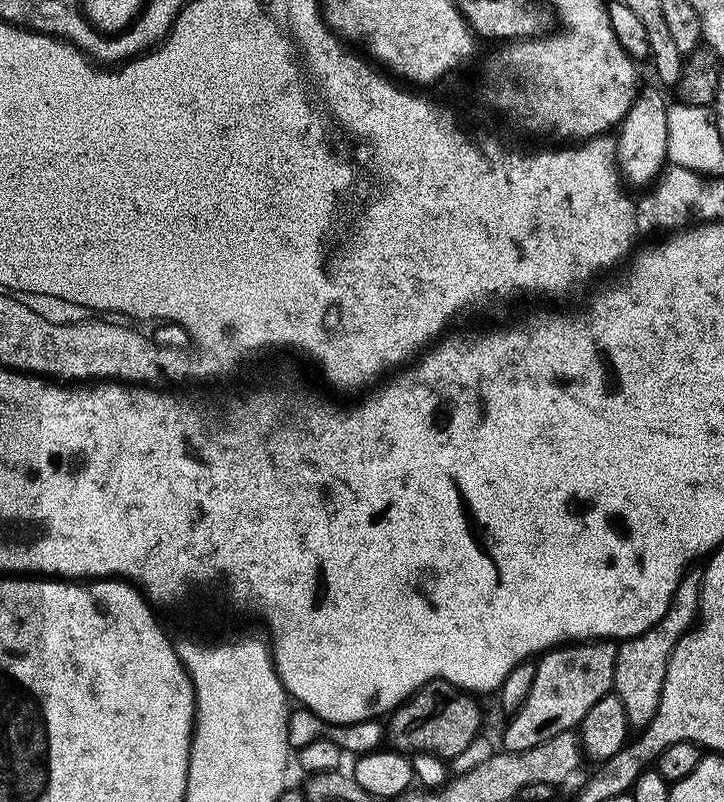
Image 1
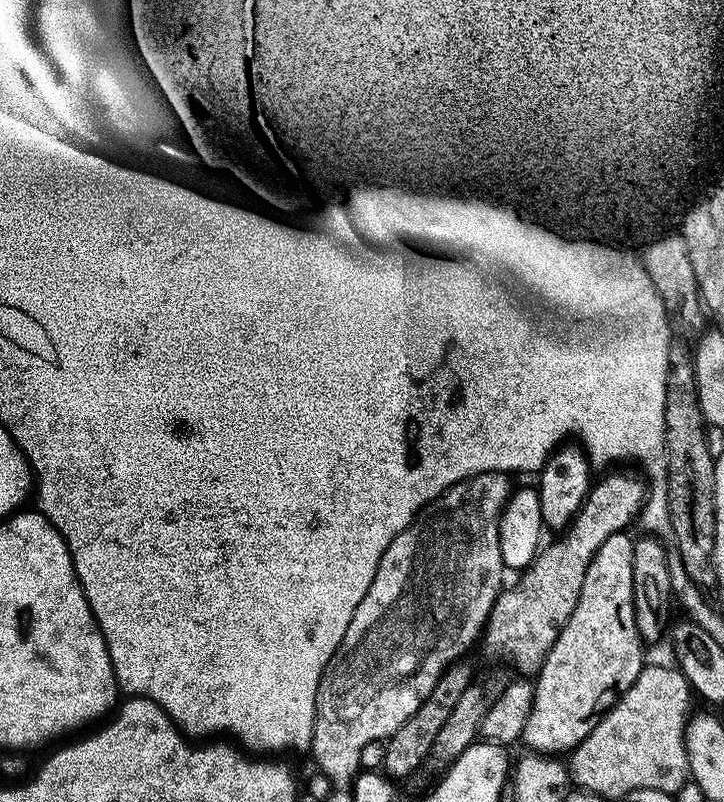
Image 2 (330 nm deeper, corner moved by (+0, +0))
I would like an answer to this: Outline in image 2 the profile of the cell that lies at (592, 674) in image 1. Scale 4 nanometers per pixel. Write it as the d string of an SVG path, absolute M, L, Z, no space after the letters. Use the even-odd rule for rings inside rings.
M620 532L614 538L610 538L610 542L602 546L602 550L598 550L594 562L590 562L589 572L586 573L586 582L582 585L582 598L578 598L578 607L574 610L570 622L566 622L558 642L554 642L554 650L550 650L544 667L535 677L536 697L522 741L523 747L528 747L525 749L533 753L556 758L564 754L560 752L568 754L579 748L644 672L646 645L640 639L634 604L636 540L630 537L628 532Z

